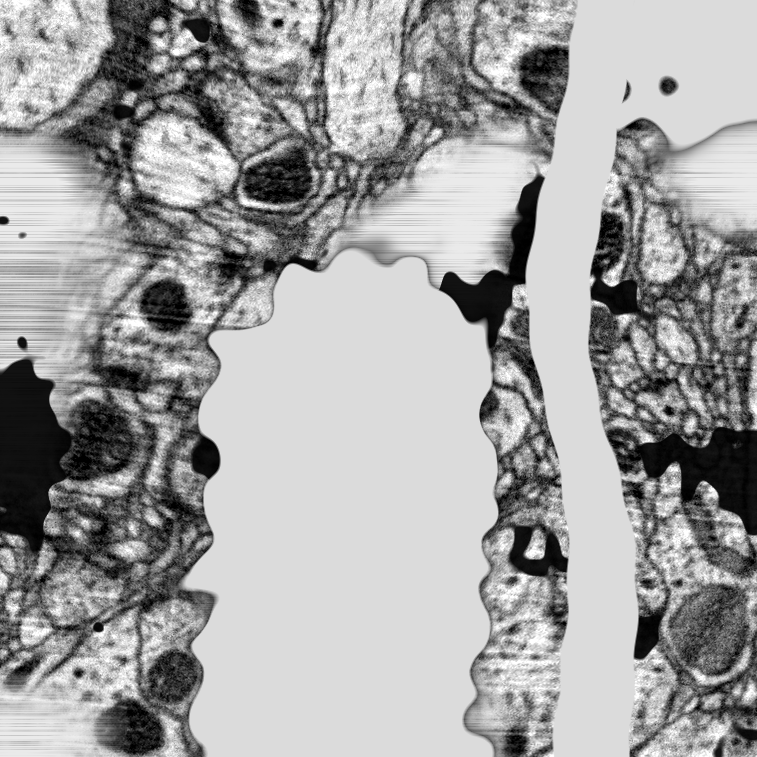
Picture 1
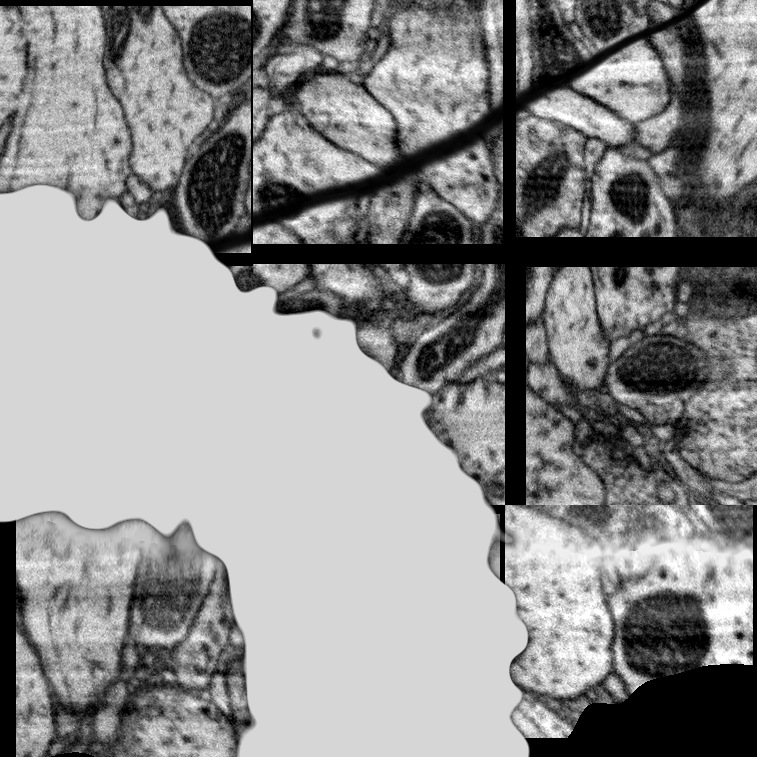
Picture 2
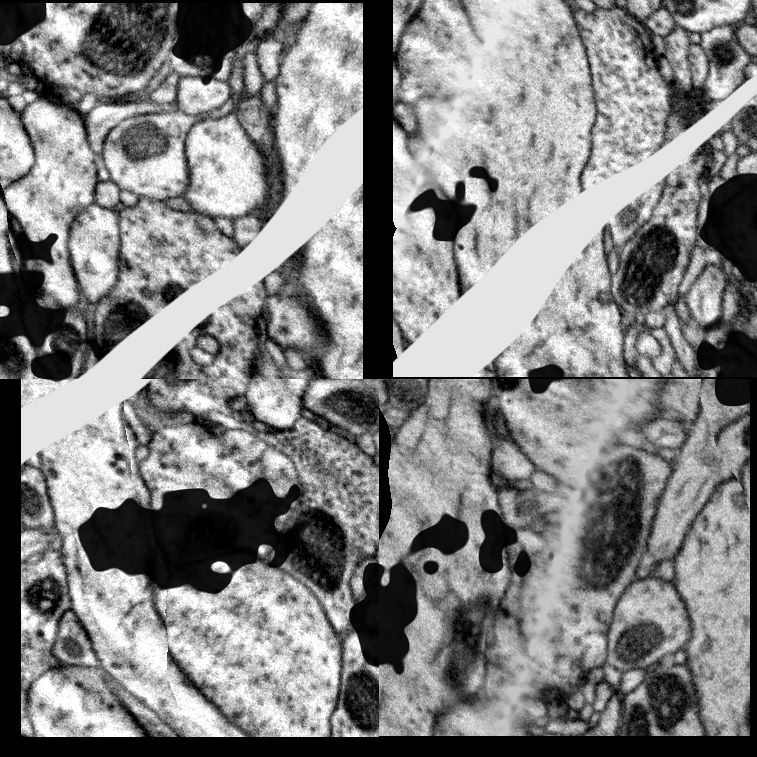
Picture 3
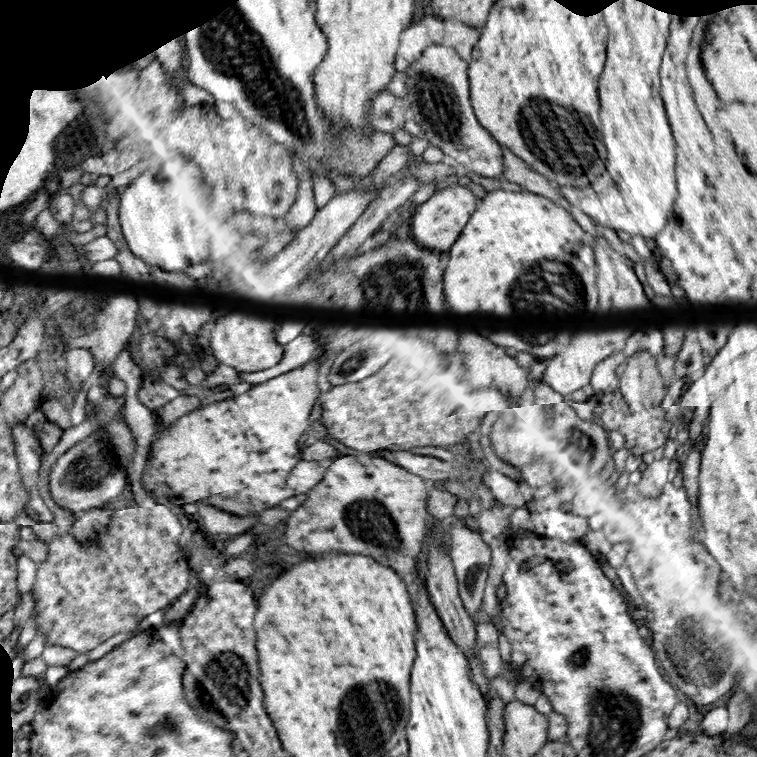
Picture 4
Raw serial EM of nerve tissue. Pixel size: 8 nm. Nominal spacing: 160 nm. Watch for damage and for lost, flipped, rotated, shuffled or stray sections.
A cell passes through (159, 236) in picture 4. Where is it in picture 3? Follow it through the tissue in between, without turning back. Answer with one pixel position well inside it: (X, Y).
(227, 172)

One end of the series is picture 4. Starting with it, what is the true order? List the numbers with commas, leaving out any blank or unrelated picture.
4, 1, 2, 3

